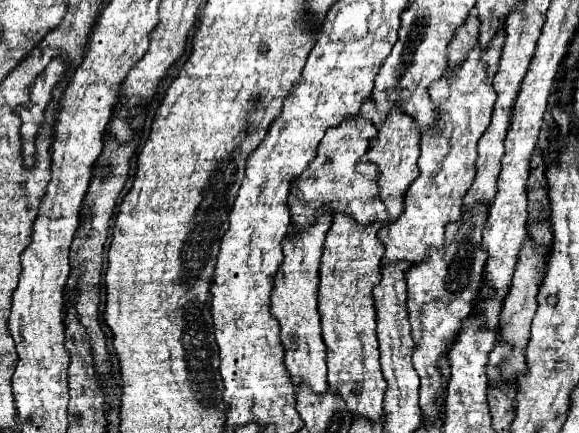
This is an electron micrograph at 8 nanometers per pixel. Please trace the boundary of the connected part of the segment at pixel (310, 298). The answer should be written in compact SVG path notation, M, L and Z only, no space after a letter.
M324 212L314 228L300 236L286 236L284 262L276 272L272 292L272 316L280 322L280 338L286 348L286 368L294 386L308 384L314 392L326 392L326 344L322 344L320 320L318 320L318 284L320 284L320 256L324 250L324 238L332 224L332 216Z

